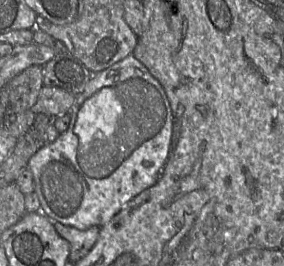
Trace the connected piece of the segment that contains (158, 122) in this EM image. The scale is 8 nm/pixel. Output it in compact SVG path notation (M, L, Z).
M130 54L110 67L98 73L93 73L83 92L76 95L75 101L67 113L71 116L68 129L61 133L55 141L40 148L28 162L28 168L33 175L34 192L40 202L40 212L52 222L59 222L79 230L86 230L92 226L102 227L132 198L157 183L170 154L173 127L171 105L160 82L134 55Z

